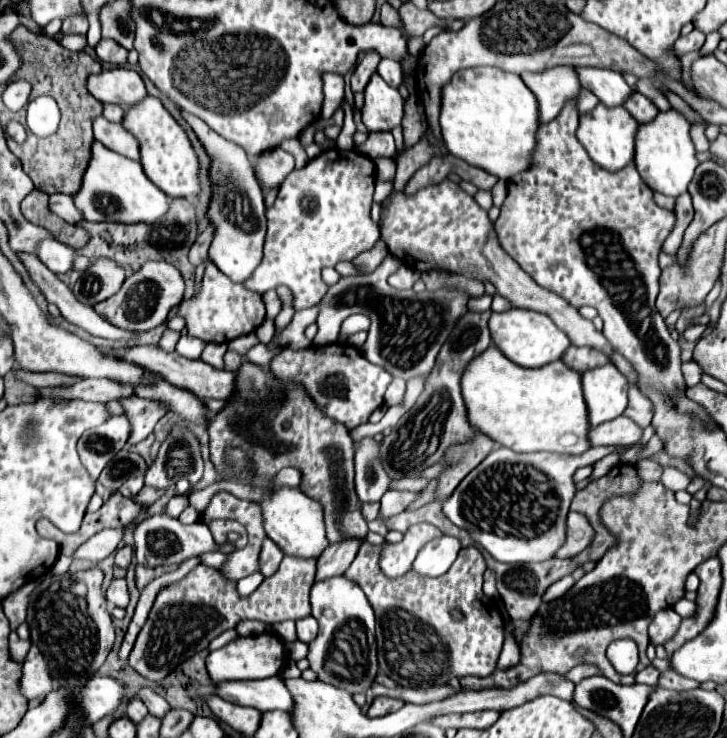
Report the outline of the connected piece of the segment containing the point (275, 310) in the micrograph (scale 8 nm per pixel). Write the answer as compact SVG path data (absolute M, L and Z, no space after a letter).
M275 290L265 292L265 294L263 294L263 302L265 302L265 306L267 306L267 318L275 320L277 314L281 312L281 308L283 308L283 302L281 302L281 298L277 296L277 292L275 292Z

